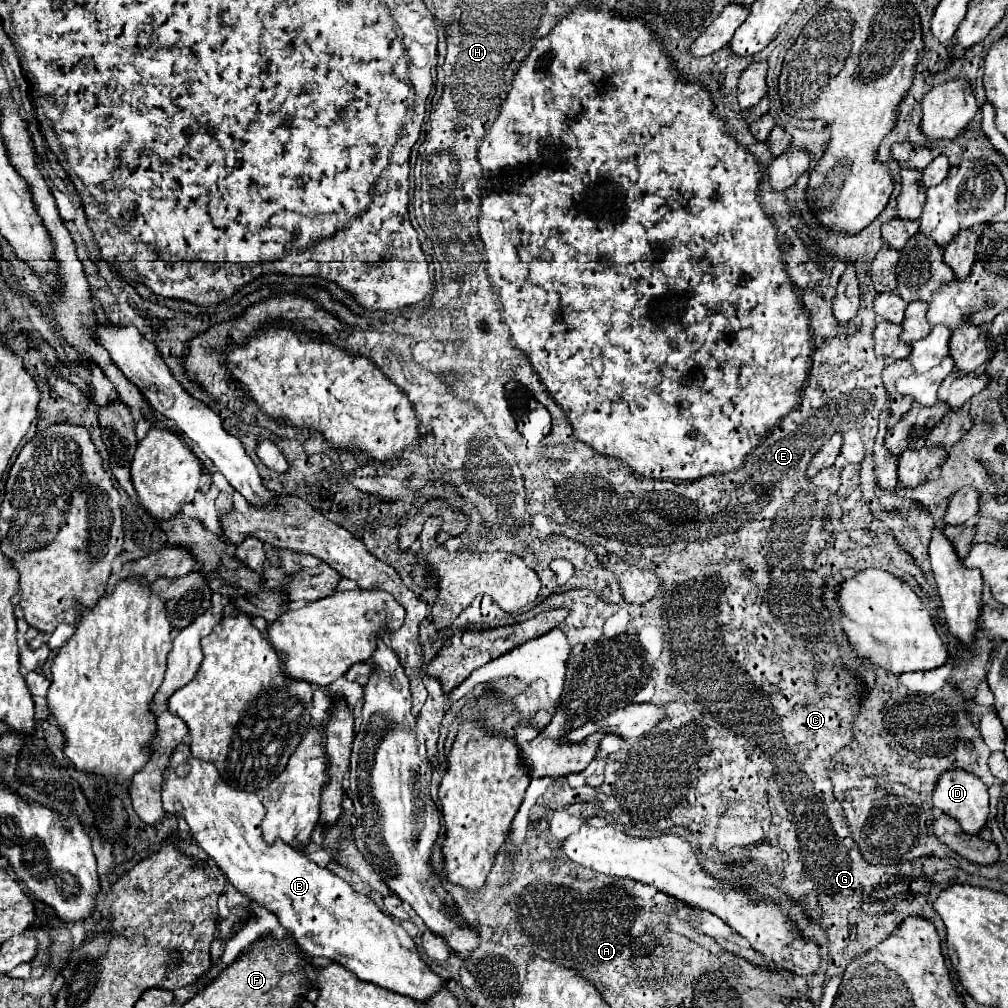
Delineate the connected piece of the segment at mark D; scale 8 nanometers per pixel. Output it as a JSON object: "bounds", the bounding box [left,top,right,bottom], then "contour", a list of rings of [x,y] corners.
{"bounds":[932,768,988,834],"contour":[[[950,768],[936,782],[932,802],[944,814],[956,818],[964,832],[978,834],[988,818],[986,784],[962,768]]]}

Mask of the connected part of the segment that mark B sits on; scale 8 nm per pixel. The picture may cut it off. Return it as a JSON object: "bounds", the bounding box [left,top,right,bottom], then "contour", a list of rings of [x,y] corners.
{"bounds":[162,744,444,1000],"contour":[[[188,744],[176,748],[176,752],[170,758],[170,766],[164,772],[162,806],[166,812],[174,816],[184,816],[186,824],[190,826],[192,838],[220,866],[220,870],[228,876],[228,882],[240,894],[244,894],[258,906],[266,908],[268,912],[276,914],[278,922],[292,934],[294,942],[300,946],[304,954],[312,958],[334,960],[344,968],[348,968],[350,972],[354,972],[360,980],[378,984],[382,988],[410,996],[414,1000],[426,1000],[444,986],[442,978],[436,976],[426,966],[426,962],[422,962],[416,944],[408,936],[408,932],[396,920],[386,916],[368,896],[358,894],[342,878],[332,874],[328,868],[320,868],[310,858],[306,858],[306,854],[294,850],[292,846],[286,846],[280,840],[274,842],[274,846],[268,846],[262,838],[262,828],[260,828],[266,810],[262,802],[256,798],[256,794],[230,788],[220,778],[212,762],[198,760],[190,754]]]}

